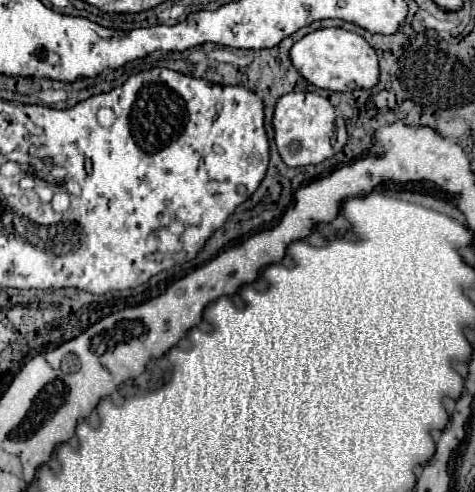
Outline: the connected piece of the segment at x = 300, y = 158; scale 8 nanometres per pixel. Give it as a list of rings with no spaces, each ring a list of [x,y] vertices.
[[[291,92],[279,98],[273,116],[275,144],[287,166],[299,168],[319,164],[335,156],[347,144],[347,128],[343,116],[339,116],[333,104],[313,92]]]

